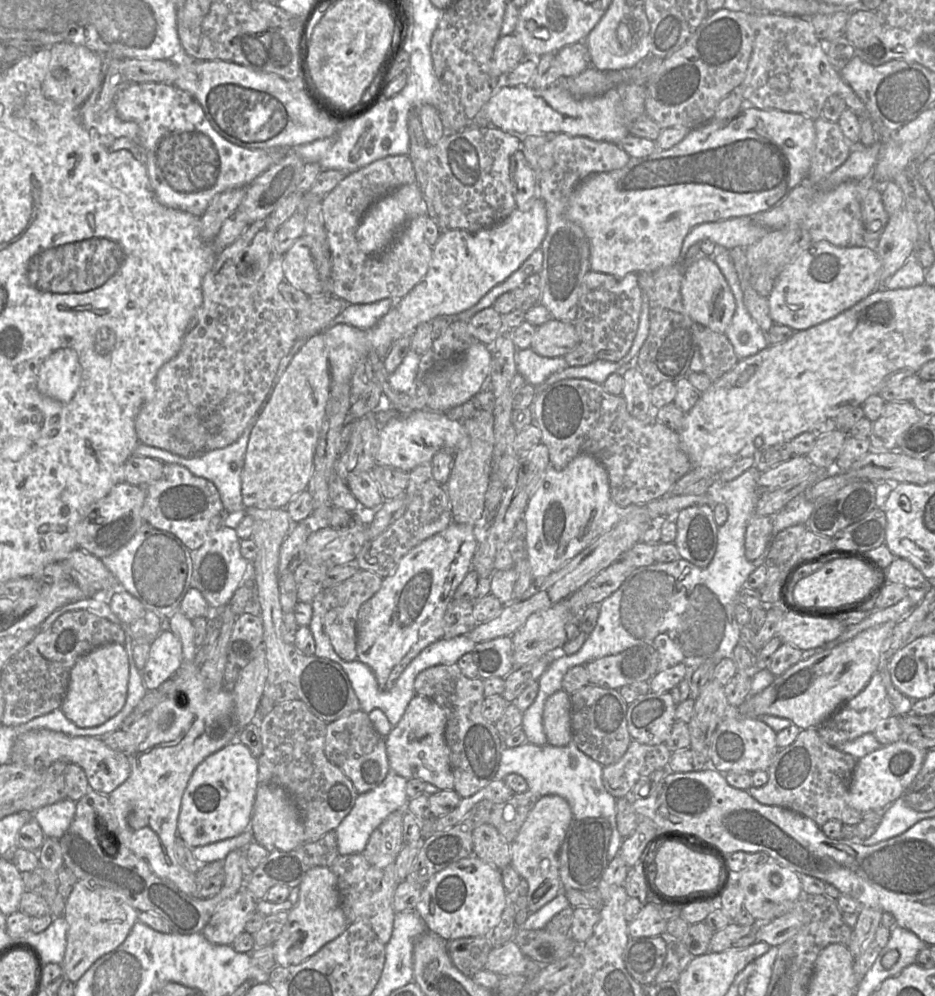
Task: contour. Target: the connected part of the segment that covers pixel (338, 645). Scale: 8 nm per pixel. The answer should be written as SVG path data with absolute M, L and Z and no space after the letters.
M359 569L349 579L333 587L323 589L323 629L337 655L344 661L357 659L356 623L360 607L381 587L383 578L377 574Z

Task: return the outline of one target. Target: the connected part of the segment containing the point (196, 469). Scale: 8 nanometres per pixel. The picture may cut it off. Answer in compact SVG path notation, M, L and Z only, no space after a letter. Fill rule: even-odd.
M254 416L241 436L232 444L227 447L208 451L199 455L192 457L184 458L178 455L175 455L166 450L150 447L145 444L139 443L135 450L134 454L144 457L153 458L159 460L163 463L175 463L187 468L193 475L205 478L211 481L217 488L220 498L223 503L224 510L228 513L235 513L245 509L242 500L242 469L244 466L244 459L247 450L248 440L250 433L258 421L258 416ZM232 463L236 463L239 467L238 470L232 470Z

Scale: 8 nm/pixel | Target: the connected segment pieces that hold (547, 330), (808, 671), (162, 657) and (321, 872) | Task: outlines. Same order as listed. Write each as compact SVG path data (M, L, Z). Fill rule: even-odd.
M551 319L536 327L530 348L543 357L564 357L579 343L573 323Z
M887 622L871 627L832 649L824 650L805 660L801 659L782 675L776 677L772 684L764 690L758 694L750 695L737 708L738 712L749 718L760 718L763 715L771 715L789 719L801 730L817 728L830 718L843 704L858 695L869 683L872 676L877 671L880 671L881 648L896 623Z
M161 631L150 644L148 660L141 671L147 690L159 688L179 669L183 659L182 643L171 631Z
M328 867L310 869L299 885L298 901L289 910L287 922L272 945L277 965L287 967L300 964L340 936L348 926L341 908L336 875Z

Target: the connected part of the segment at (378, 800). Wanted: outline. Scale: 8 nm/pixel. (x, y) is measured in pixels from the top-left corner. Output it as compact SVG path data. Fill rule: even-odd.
M394 770L389 771L385 780L375 789L359 794L354 807L335 829L340 855L360 854L369 841L372 832L394 811L404 810L410 800L406 793L407 779Z

